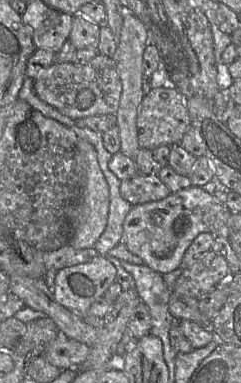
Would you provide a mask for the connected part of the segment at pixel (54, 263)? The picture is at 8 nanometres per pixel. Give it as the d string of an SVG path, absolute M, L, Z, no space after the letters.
M67 244L57 250L44 253L43 260L47 270L44 279L48 288L52 290L53 280L58 271L67 267L89 263L96 256L98 256L98 253L95 248L74 249Z

